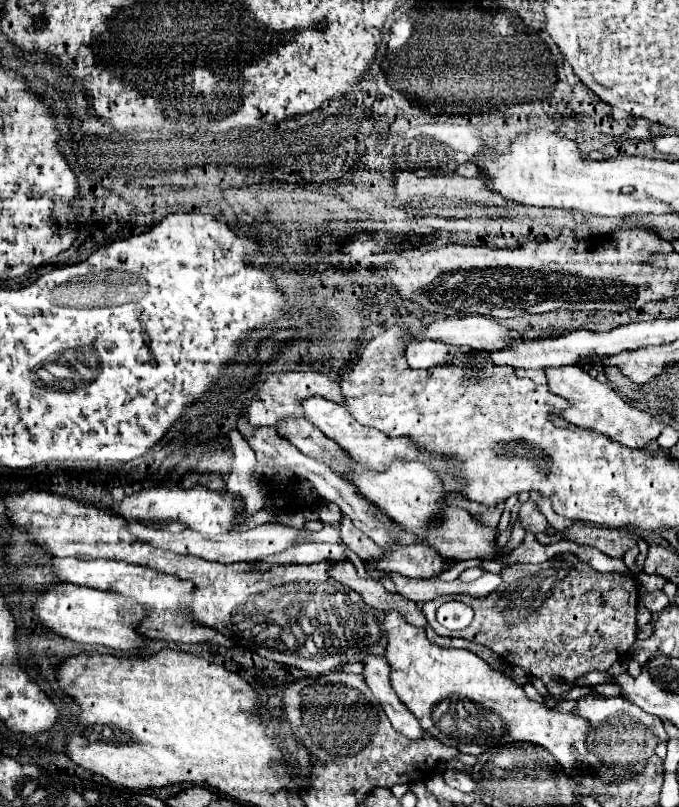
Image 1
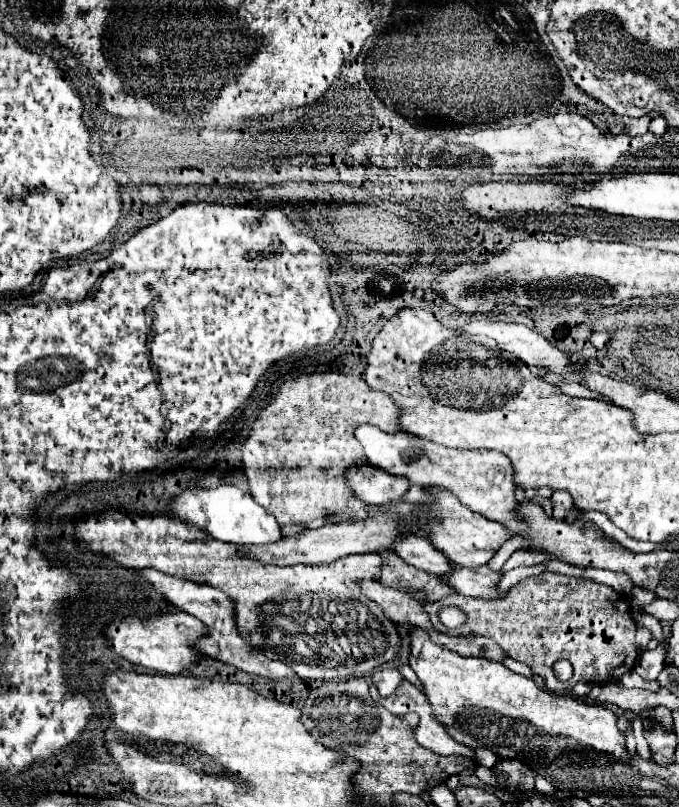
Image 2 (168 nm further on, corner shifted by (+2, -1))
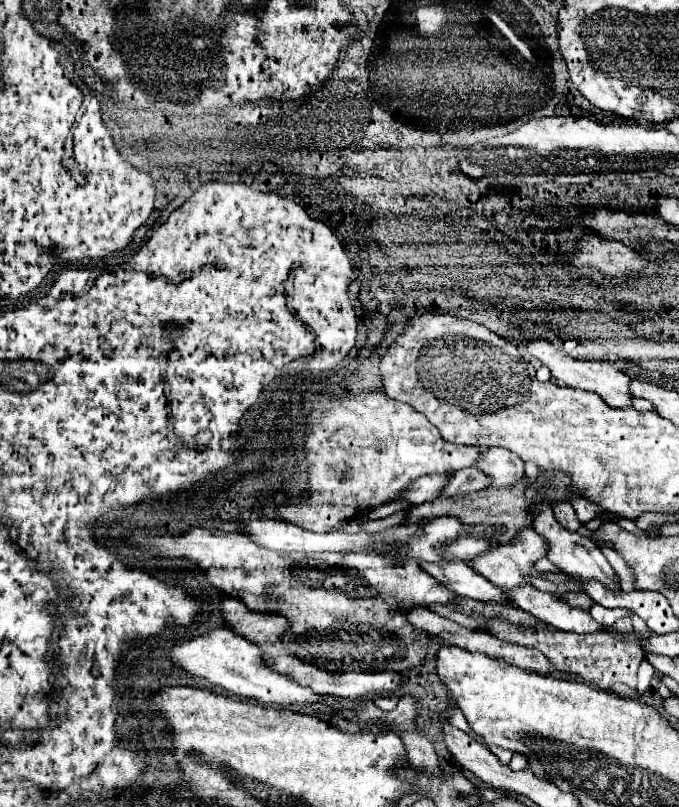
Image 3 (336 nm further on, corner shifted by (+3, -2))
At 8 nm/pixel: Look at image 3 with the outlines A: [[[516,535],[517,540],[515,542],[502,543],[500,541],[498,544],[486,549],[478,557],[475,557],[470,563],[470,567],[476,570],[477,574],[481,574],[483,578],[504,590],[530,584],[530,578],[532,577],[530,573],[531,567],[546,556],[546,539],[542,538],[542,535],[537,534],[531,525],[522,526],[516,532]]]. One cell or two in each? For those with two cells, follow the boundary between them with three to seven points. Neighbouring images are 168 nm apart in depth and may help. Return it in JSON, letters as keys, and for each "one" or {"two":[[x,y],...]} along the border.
{"A":"one"}

